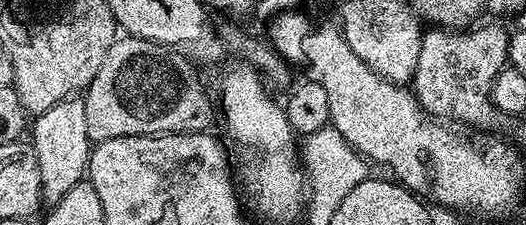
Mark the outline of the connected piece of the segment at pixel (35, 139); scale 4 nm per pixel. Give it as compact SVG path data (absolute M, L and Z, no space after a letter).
M68 99L38 114L29 129L31 152L37 155L37 167L41 175L42 200L53 206L69 191L69 187L84 180L87 162L91 159L93 142L87 138L85 107L82 100Z

